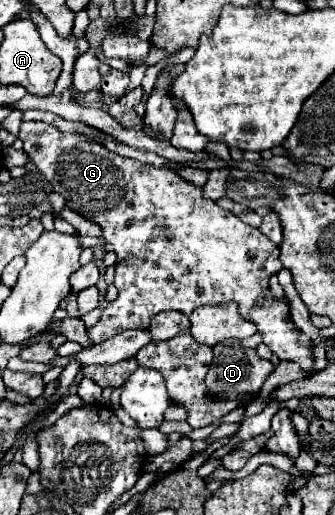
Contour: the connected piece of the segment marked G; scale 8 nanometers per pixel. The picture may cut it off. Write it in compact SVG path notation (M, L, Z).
M29 121L21 123L17 137L23 141L25 153L31 157L31 161L53 185L53 191L65 199L69 209L97 223L103 229L101 239L105 249L115 251L117 255L115 287L119 297L103 309L99 323L87 331L93 343L103 343L105 339L127 329L147 329L149 321L165 309L191 315L193 309L201 305L221 305L233 301L239 305L239 313L257 325L259 333L263 335L263 343L271 349L271 353L275 353L279 359L285 357L287 361L299 363L307 375L317 373L313 347L299 341L301 331L291 319L287 295L277 299L269 289L269 279L283 269L279 261L279 247L255 227L221 209L215 201L205 199L201 187L183 181L175 171L157 169L149 163L113 155L103 145L87 141L79 133L61 133L49 123Z

